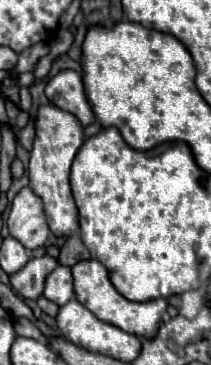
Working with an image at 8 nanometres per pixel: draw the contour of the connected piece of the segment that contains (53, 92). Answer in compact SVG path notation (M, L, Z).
M59 71L55 77L49 79L45 87L45 95L49 103L57 105L63 111L73 113L83 127L91 125L95 121L95 115L91 111L91 105L85 97L81 75L75 71Z

